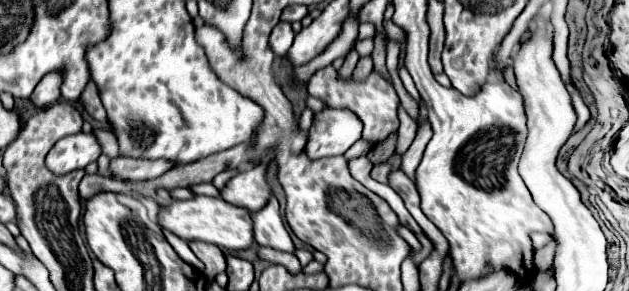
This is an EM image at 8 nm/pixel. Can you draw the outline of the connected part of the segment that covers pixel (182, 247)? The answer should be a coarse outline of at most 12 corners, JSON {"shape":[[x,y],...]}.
{"shape":[[163,229],[163,234],[177,254],[195,270],[204,264],[194,255],[188,243]]}

